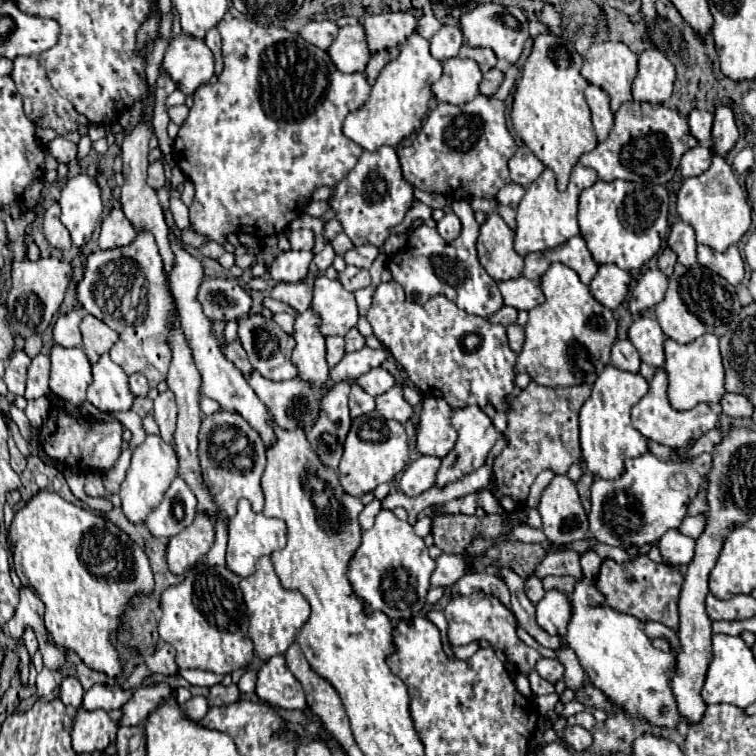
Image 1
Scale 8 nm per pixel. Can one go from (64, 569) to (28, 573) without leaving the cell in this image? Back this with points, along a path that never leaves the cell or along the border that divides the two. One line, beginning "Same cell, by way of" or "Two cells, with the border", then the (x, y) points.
Same cell, by way of (43, 574)

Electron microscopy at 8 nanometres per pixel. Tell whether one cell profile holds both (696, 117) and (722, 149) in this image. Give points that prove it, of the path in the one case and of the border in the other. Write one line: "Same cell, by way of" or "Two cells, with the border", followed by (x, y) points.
Two cells, with the border (711, 147), (712, 126), (714, 121), (713, 111)

